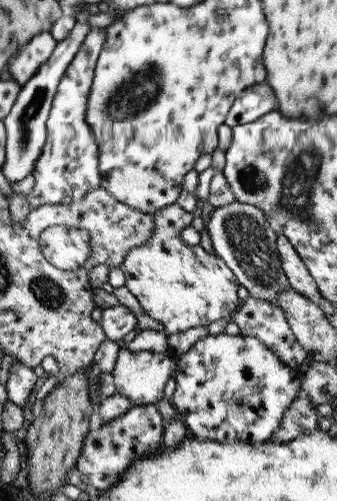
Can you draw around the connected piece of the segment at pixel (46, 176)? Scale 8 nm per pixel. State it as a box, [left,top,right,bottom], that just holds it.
[26,27,105,206]

